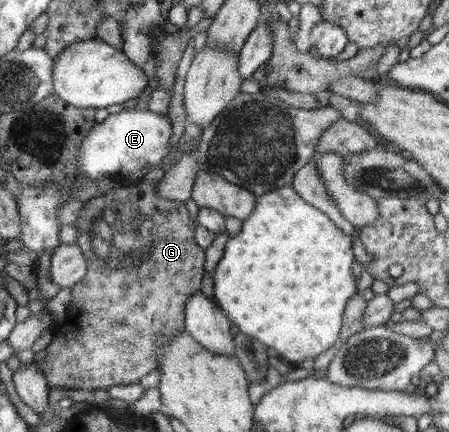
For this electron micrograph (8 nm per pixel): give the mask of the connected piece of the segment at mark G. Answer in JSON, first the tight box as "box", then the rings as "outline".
{"box":[35,180,205,390],"outline":[[[142,180],[137,184],[128,184],[110,189],[109,193],[102,193],[96,199],[92,197],[90,201],[83,201],[82,215],[76,219],[78,237],[76,244],[86,256],[88,262],[88,273],[86,277],[72,286],[73,301],[70,302],[68,315],[62,324],[55,324],[54,338],[44,351],[35,355],[35,367],[42,373],[46,379],[49,389],[81,389],[91,390],[94,388],[109,388],[111,385],[128,385],[137,383],[142,377],[149,375],[156,370],[159,365],[158,360],[161,357],[162,345],[168,345],[180,333],[185,330],[185,306],[191,295],[201,292],[201,283],[205,275],[205,250],[203,250],[195,241],[196,222],[184,203],[168,201],[158,195],[158,184]]]}

